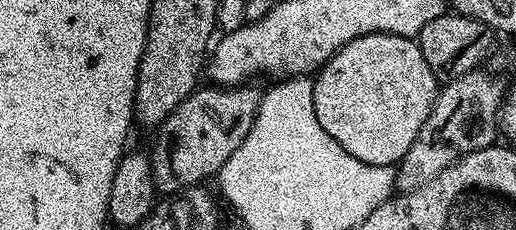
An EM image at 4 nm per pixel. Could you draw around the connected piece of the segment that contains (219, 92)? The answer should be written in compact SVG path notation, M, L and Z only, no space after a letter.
M207 85L202 89L197 89L154 132L155 144L149 148L151 156L151 175L155 179L156 188L163 193L174 193L183 190L184 187L193 187L202 184L203 179L218 176L220 169L233 157L237 145L245 141L249 129L255 120L255 114L259 108L261 98L260 92L254 91L254 86L244 85L242 87L216 87Z

